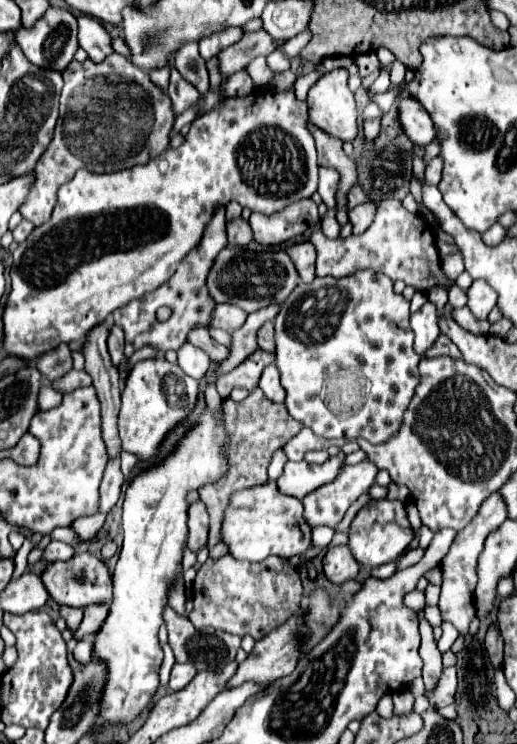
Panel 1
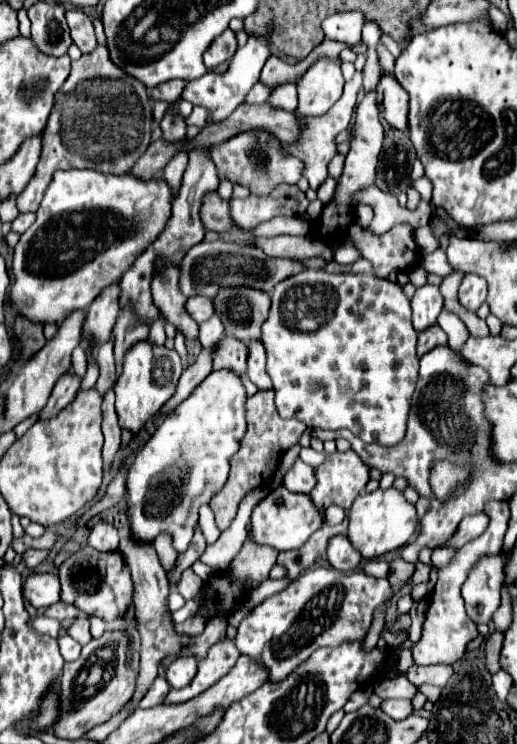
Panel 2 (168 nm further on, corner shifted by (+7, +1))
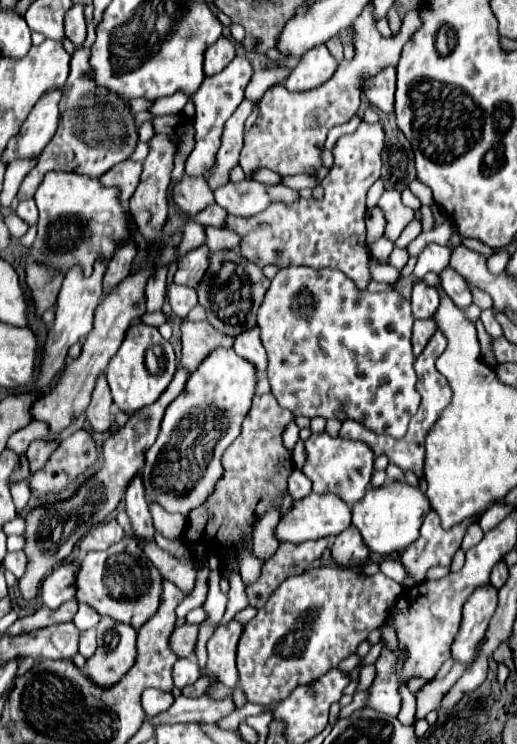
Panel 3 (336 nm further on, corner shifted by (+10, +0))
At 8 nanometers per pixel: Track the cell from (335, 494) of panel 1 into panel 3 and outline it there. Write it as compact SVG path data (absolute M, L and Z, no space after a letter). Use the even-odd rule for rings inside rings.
M322 432L322 434L312 434L306 440L306 452L308 452L308 462L302 472L312 480L314 484L312 488L316 494L332 492L348 506L352 506L356 500L360 500L366 494L366 486L374 472L372 468L374 454L366 444L344 438L330 438L326 432Z

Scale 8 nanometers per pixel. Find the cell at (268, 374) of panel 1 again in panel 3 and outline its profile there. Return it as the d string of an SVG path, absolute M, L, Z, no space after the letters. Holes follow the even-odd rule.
M252 328L250 332L242 332L240 336L234 338L234 352L254 364L256 372L266 370L266 352L264 346L260 344L260 332L258 328Z

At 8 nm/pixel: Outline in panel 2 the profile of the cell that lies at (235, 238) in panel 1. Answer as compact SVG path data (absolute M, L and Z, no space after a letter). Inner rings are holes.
M211 191L203 197L203 207L201 207L201 219L209 231L229 231L231 229L231 213L229 213L229 203L219 197L217 191Z

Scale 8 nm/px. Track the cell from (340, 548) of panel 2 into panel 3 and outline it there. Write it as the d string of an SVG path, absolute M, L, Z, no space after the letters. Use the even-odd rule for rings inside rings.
M352 526L336 536L330 552L332 560L342 568L358 568L370 556L368 546L362 542L362 536L356 534L356 530L352 530Z

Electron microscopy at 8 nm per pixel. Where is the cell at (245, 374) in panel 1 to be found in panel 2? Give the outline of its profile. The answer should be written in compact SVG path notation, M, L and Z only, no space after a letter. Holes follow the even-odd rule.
M223 337L213 349L213 369L231 369L237 375L245 373L247 367L247 343L235 337Z

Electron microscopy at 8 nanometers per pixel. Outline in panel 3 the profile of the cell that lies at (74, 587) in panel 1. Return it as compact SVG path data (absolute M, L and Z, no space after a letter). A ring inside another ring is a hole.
M128 536L108 550L88 552L76 570L76 600L94 608L100 616L110 616L136 630L156 612L160 588L160 572L146 558L140 544Z

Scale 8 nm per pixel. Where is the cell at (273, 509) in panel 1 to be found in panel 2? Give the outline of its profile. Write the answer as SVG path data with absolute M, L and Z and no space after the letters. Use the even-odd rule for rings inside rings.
M277 487L271 491L255 509L251 515L253 529L251 537L259 545L275 547L277 551L289 551L301 547L319 527L323 527L323 509L317 509L315 503L311 503L309 495L293 495L285 487Z

